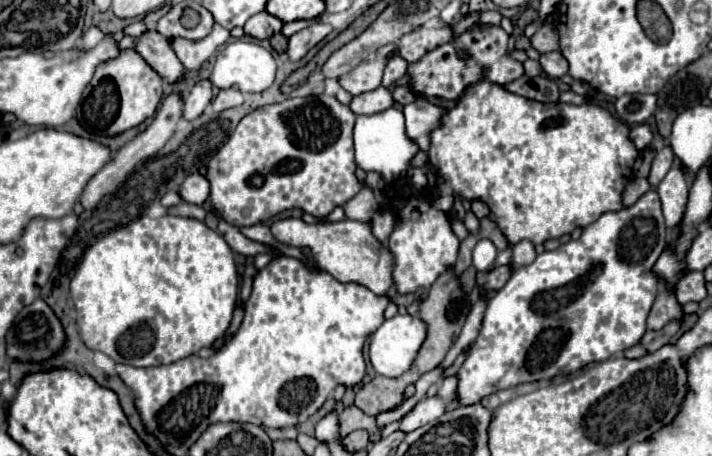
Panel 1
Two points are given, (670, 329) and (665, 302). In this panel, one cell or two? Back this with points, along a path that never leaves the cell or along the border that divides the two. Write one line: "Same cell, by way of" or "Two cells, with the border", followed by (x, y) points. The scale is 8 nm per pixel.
Two cells, with the border (647, 330), (661, 330), (661, 328), (663, 328), (663, 326), (665, 326), (667, 322), (670, 322), (671, 320), (676, 320), (678, 318), (682, 318)

